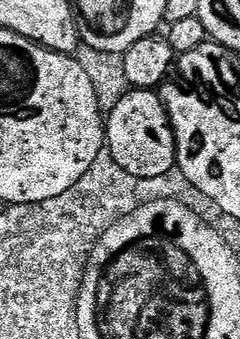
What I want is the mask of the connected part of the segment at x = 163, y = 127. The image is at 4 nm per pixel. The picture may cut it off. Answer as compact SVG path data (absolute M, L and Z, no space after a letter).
M146 88L129 90L111 108L106 116L106 149L122 170L138 178L158 178L176 168L172 123L168 121L168 109L155 91Z

